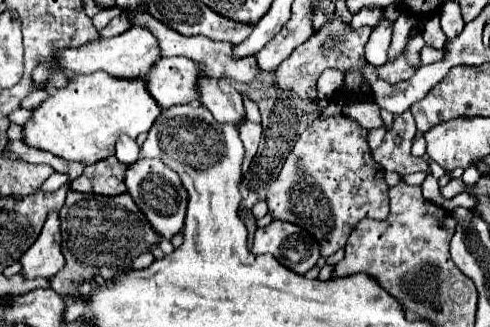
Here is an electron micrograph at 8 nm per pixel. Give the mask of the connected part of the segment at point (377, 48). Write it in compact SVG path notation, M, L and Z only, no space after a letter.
M380 21L372 29L372 35L364 47L364 59L370 61L370 65L374 65L374 67L386 65L390 35L392 35L392 23L390 21Z

